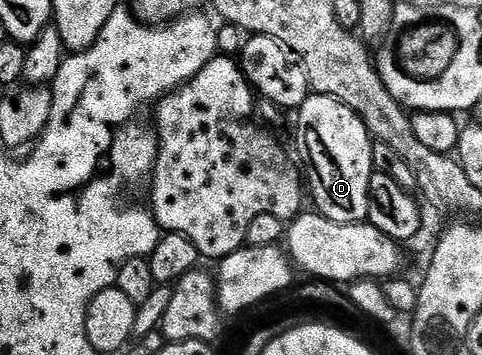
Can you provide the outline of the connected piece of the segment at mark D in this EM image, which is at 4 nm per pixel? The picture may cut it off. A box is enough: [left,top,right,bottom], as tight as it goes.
[295,94,374,223]

